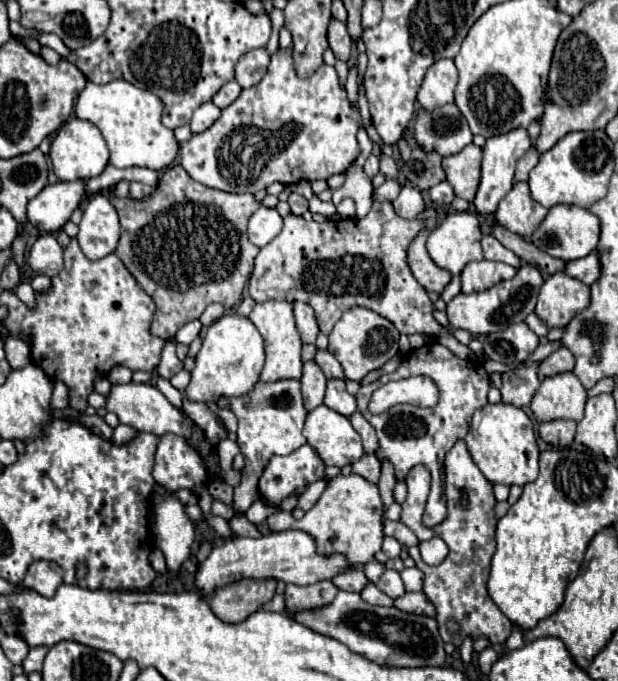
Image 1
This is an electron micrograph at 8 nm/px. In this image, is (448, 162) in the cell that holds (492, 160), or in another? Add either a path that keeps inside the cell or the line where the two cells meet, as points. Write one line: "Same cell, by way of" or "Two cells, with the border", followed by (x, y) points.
Two cells, with the border (471, 203), (475, 200), (479, 188), (479, 183), (481, 180), (481, 165), (483, 158), (482, 148)

